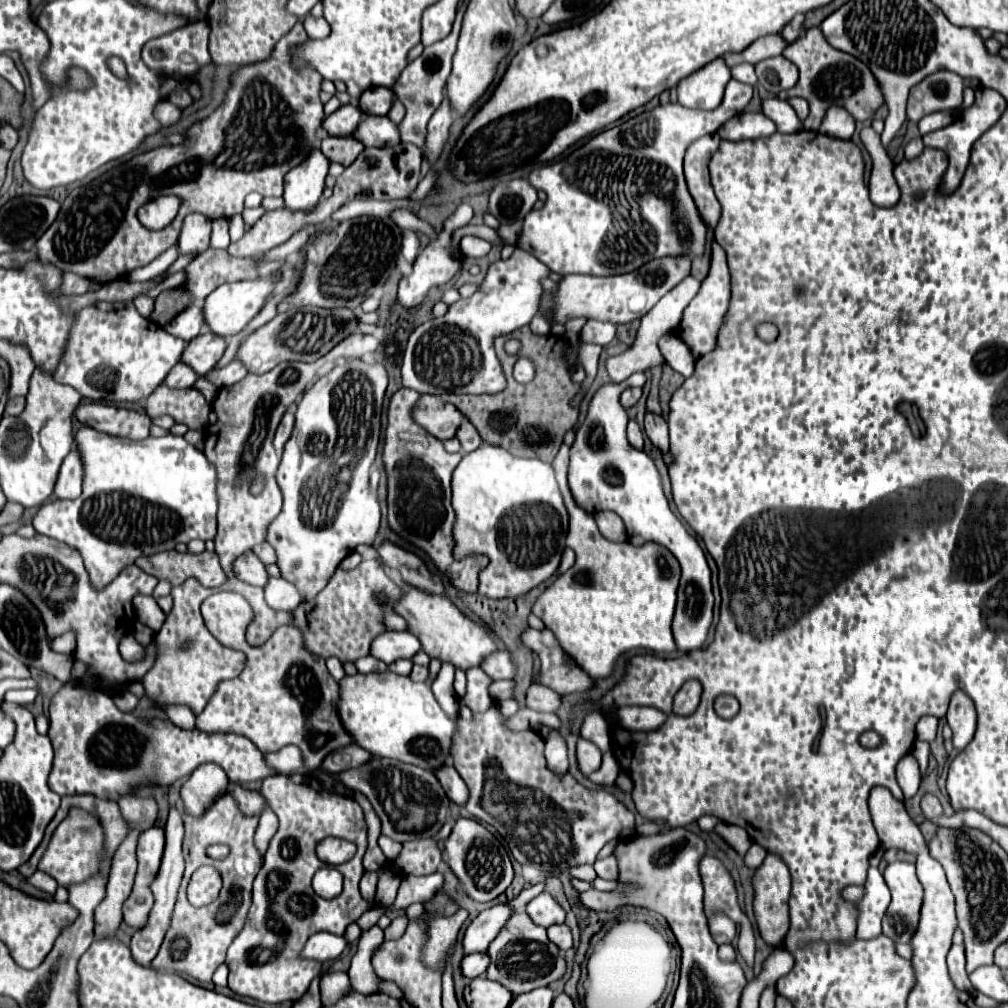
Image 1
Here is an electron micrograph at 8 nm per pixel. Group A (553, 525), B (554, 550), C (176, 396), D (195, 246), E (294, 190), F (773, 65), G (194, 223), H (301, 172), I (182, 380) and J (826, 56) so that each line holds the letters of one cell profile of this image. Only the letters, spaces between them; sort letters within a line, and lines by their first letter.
A B
C
D G
E H
F
I
J

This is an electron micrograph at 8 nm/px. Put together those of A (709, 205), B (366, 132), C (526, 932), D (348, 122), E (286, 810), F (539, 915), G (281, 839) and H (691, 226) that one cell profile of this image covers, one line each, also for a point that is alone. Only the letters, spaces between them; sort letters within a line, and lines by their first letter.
A
B
C
D
E G
F
H

